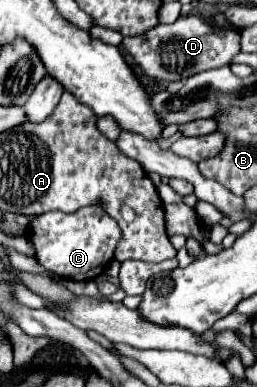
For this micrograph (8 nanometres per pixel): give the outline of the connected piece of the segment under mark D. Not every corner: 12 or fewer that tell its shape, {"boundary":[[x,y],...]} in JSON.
{"boundary":[[198,16],[124,38],[152,80],[230,64],[240,34]]}

